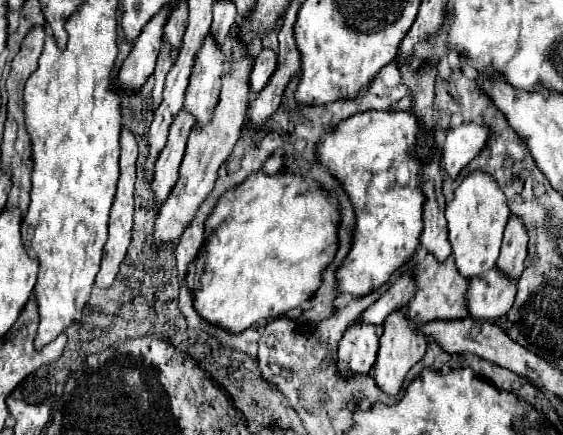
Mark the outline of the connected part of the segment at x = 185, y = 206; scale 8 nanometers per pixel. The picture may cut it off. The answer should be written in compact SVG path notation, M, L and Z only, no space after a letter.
M236 25L232 29L232 67L230 73L224 75L222 79L222 91L220 91L220 101L214 109L214 117L208 125L200 127L194 125L190 137L188 137L188 147L186 147L186 155L180 167L180 179L176 183L176 187L172 189L168 201L160 207L158 217L156 217L156 225L154 225L154 245L152 251L158 253L158 249L162 245L168 243L176 243L180 241L182 233L186 231L186 225L190 225L190 221L194 219L194 213L198 211L198 207L202 205L202 201L206 199L206 195L210 193L210 189L214 189L214 181L218 179L218 169L220 165L226 161L226 157L232 153L242 125L246 121L246 109L248 109L248 73L252 69L252 61L246 55L246 51L242 49L242 43L236 39Z

